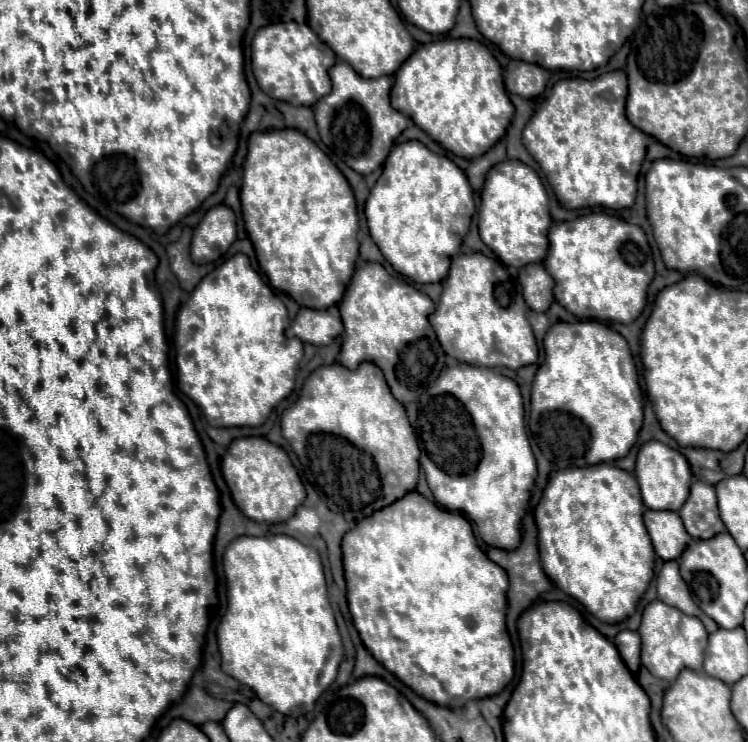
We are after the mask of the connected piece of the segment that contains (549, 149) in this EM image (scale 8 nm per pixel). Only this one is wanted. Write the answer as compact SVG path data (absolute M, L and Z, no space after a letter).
M622 70L602 74L596 80L568 78L560 80L552 88L552 96L540 104L534 116L528 120L522 142L526 150L534 156L534 160L544 170L556 198L564 208L592 208L602 206L610 210L630 208L636 200L636 180L646 156L646 148L652 144L652 138L642 130L636 130L626 118L624 104L628 94L628 80Z

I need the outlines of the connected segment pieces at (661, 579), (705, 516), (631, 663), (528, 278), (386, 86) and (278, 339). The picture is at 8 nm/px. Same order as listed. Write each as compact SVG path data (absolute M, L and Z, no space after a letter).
M664 562L658 578L656 578L656 588L658 588L658 598L662 602L668 602L670 606L676 606L678 610L682 610L684 614L692 614L698 616L706 630L718 630L716 622L712 622L712 618L708 618L698 606L696 602L692 602L692 594L688 590L688 584L684 582L684 578L680 578L680 570L678 570L678 562Z
M694 482L690 488L690 496L678 514L694 540L712 538L724 532L724 522L718 514L716 492L712 484Z
M624 630L614 638L614 644L616 644L622 660L630 668L630 672L636 674L640 668L640 636L638 636L638 632Z
M528 264L528 266L520 268L518 280L522 284L526 304L534 312L546 312L550 308L550 304L554 302L554 296L552 296L554 282L552 282L550 274L544 270L544 266Z
M338 62L334 68L330 68L330 80L332 92L320 98L314 106L320 138L342 162L366 176L382 166L394 140L408 126L408 118L390 106L390 88L394 80L392 76L366 80L346 62Z
M236 254L202 278L190 300L186 300L178 312L176 364L178 388L200 406L208 424L226 428L262 426L274 406L294 390L296 368L302 360L302 342L296 336L286 336L288 326L290 320L286 306L250 266L248 256Z

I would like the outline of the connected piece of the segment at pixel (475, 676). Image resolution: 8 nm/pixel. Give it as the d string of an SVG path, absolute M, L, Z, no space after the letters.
M408 492L402 500L394 502L390 508L376 512L374 516L362 520L356 528L348 530L342 540L344 552L344 574L348 586L348 606L352 612L354 626L364 642L364 646L372 652L372 656L394 676L398 676L406 686L410 686L418 696L434 702L438 706L464 706L468 700L480 700L488 696L496 696L504 690L504 686L514 676L514 650L510 642L510 634L506 630L506 590L508 590L508 574L494 564L476 544L470 522L462 514L452 514L448 510L438 508L434 502L426 500L418 492Z

